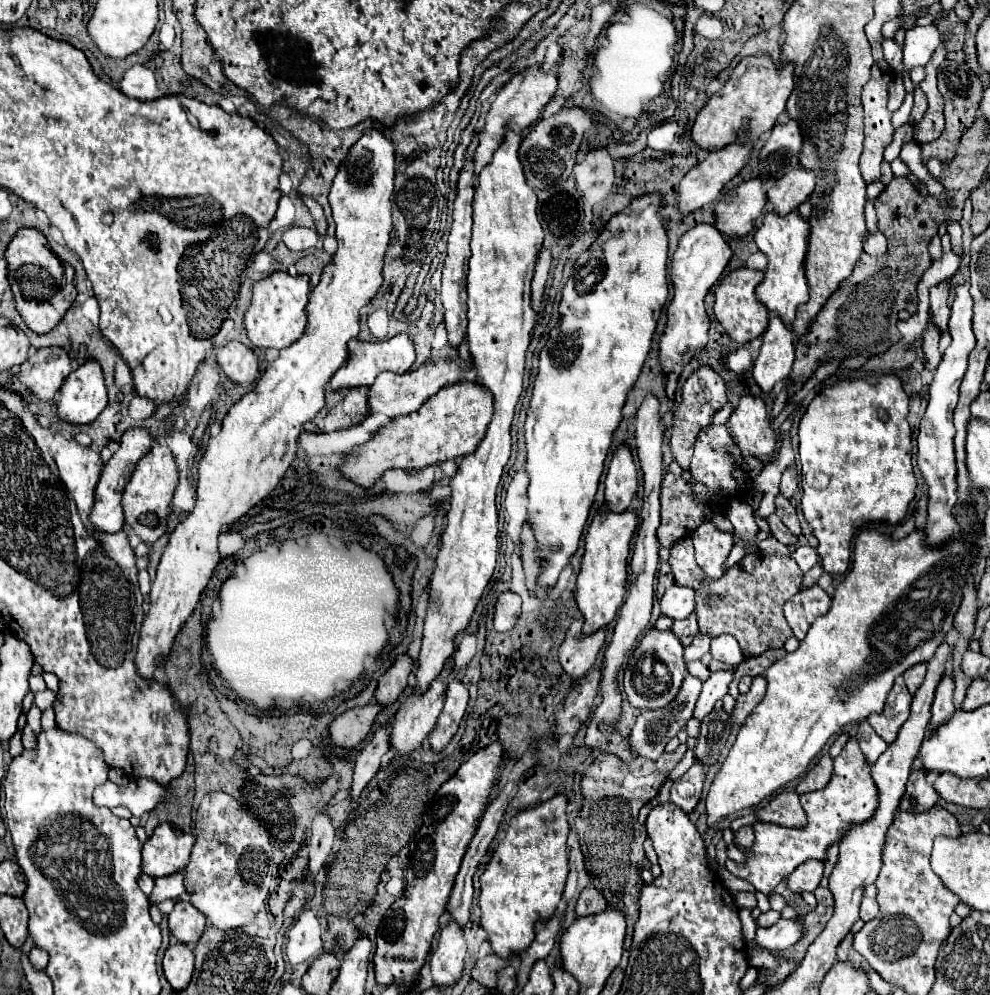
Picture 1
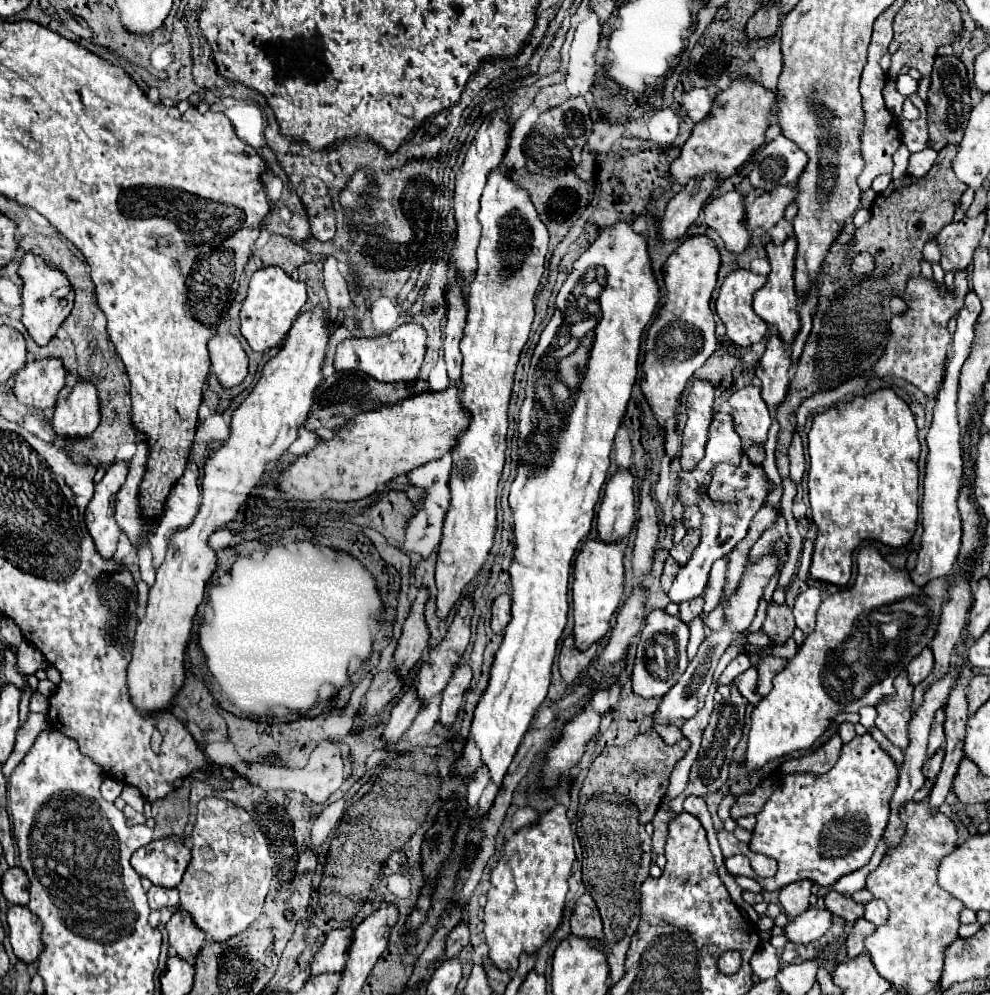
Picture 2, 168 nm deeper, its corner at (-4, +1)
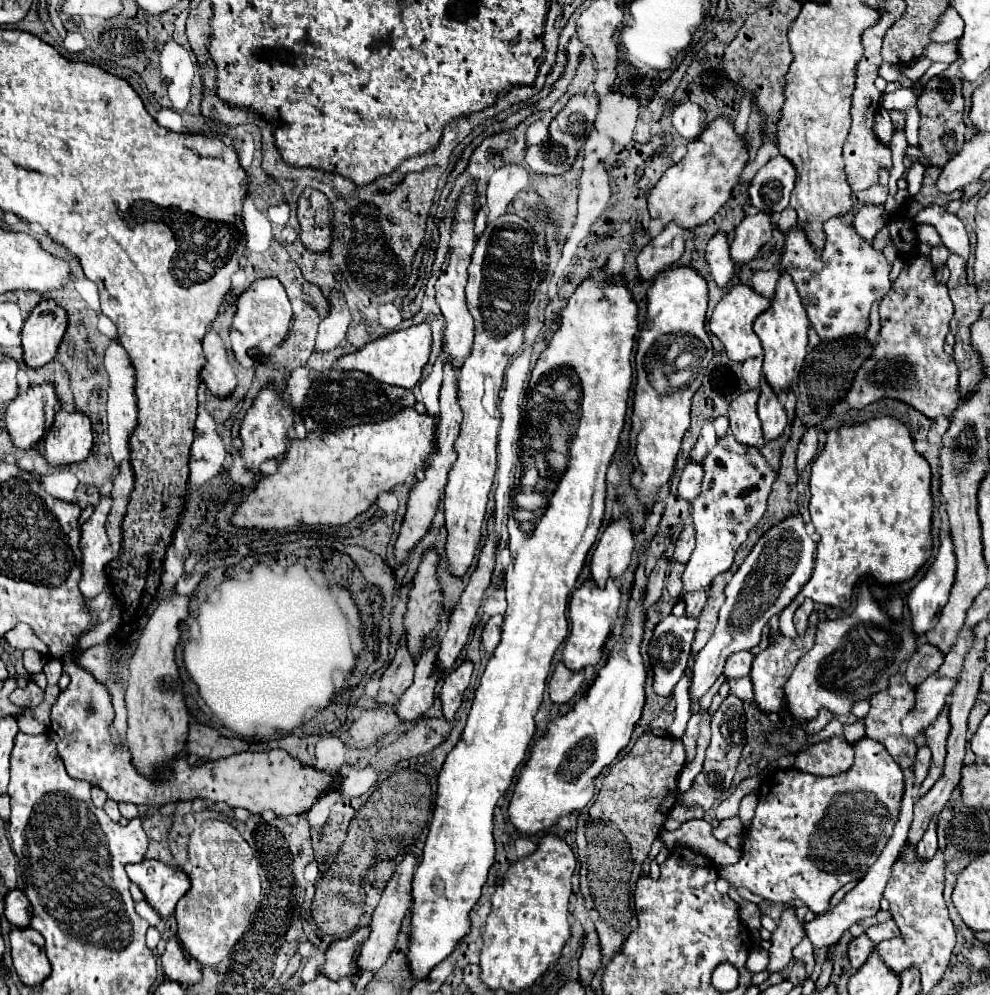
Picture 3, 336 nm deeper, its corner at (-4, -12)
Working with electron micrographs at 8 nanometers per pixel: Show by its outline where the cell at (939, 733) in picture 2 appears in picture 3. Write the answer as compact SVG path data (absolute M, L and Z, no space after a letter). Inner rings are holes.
M928 745L920 747L918 753L916 753L916 761L914 761L914 767L916 767L916 771L914 771L914 775L916 775L916 785L920 785L920 783L926 779L928 769L930 769L930 759L932 759L930 747L928 747Z

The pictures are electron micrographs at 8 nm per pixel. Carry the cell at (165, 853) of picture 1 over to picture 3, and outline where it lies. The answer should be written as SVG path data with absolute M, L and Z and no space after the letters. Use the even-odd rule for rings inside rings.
M144 859L136 865L126 865L128 877L142 889L146 901L162 915L168 917L178 899L190 889L188 875L172 865L156 859Z

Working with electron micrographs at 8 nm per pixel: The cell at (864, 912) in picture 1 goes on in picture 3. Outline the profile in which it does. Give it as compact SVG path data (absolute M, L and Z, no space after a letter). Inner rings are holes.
M892 919L884 921L884 923L876 923L872 927L866 929L866 935L874 941L874 943L880 943L880 941L886 941L886 939L894 939L898 937L898 927Z

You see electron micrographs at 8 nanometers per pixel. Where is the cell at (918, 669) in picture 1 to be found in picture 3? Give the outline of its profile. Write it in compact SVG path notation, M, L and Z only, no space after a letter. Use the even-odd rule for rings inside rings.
M922 643L906 667L906 681L910 683L910 687L916 689L922 681L926 681L930 675L934 675L938 671L938 667L942 667L942 659L944 659L944 655L936 647Z

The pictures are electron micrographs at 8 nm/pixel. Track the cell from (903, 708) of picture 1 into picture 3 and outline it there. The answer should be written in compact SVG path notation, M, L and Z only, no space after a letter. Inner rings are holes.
M902 673L890 677L890 687L886 691L880 691L870 699L870 711L866 715L866 735L878 743L882 743L888 753L894 757L894 761L906 771L914 763L916 751L926 745L924 733L920 733L914 741L904 741L902 737L902 719L908 715L908 711L914 707L914 689L906 683L906 677Z

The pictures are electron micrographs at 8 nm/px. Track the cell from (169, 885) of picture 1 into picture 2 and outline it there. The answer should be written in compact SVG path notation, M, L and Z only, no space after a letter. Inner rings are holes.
M152 886L148 890L148 904L152 910L162 910L162 908L174 908L178 904L178 890L176 888L162 888L162 886Z

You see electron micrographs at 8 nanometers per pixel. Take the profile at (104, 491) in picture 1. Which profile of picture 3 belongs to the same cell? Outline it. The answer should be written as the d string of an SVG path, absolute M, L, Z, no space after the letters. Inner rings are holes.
M102 497L100 503L96 505L92 517L80 527L80 531L82 531L80 549L84 553L80 591L86 599L94 599L108 585L106 563L110 563L110 559L116 557L112 553L108 535L104 529L110 507L112 507L112 499Z

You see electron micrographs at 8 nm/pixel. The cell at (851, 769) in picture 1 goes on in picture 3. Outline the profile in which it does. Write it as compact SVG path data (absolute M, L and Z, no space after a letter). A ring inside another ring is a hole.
M870 737L856 743L854 765L834 777L806 775L796 769L776 771L760 785L760 799L750 831L742 835L742 857L736 865L720 867L720 877L734 887L746 887L772 903L802 899L816 915L828 911L830 897L850 881L860 881L892 835L904 791L904 773L890 753Z

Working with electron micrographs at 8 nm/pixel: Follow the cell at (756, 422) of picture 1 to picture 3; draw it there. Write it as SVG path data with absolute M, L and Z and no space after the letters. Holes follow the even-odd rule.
M746 391L740 397L736 397L728 407L730 417L730 429L738 443L746 443L750 447L758 447L762 439L762 425L756 415L756 401L758 391Z

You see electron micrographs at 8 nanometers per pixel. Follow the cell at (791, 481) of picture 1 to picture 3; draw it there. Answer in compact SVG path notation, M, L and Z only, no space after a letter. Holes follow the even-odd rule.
M808 429L808 433L802 437L802 441L800 441L800 445L798 445L798 455L796 455L798 475L802 475L804 467L814 459L814 455L816 455L816 445L818 445L816 429Z

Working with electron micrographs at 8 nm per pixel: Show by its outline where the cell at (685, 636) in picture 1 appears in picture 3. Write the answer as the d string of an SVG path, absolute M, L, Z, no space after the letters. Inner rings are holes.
M690 593L690 595L686 595L684 603L686 603L686 615L698 619L698 615L702 613L702 609L706 605L706 593Z

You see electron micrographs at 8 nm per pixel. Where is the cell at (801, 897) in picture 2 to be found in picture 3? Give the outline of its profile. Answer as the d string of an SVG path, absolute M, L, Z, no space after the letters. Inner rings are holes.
M786 907L782 911L778 929L772 933L772 947L770 947L770 965L768 971L776 973L784 969L792 959L792 949L804 939L804 927L796 915L794 907Z

